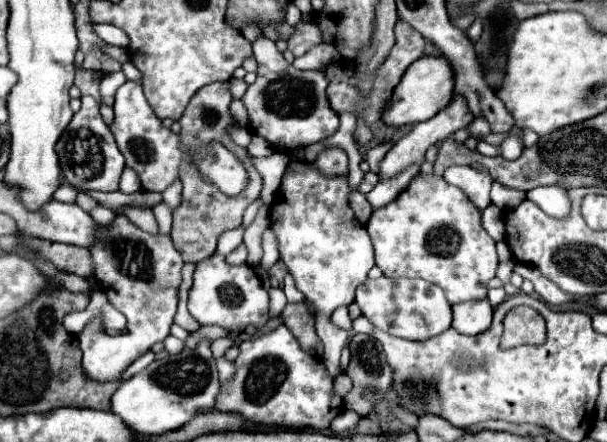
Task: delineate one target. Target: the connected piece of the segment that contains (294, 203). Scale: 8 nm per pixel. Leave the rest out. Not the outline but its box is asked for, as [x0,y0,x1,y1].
[269,161,375,377]

